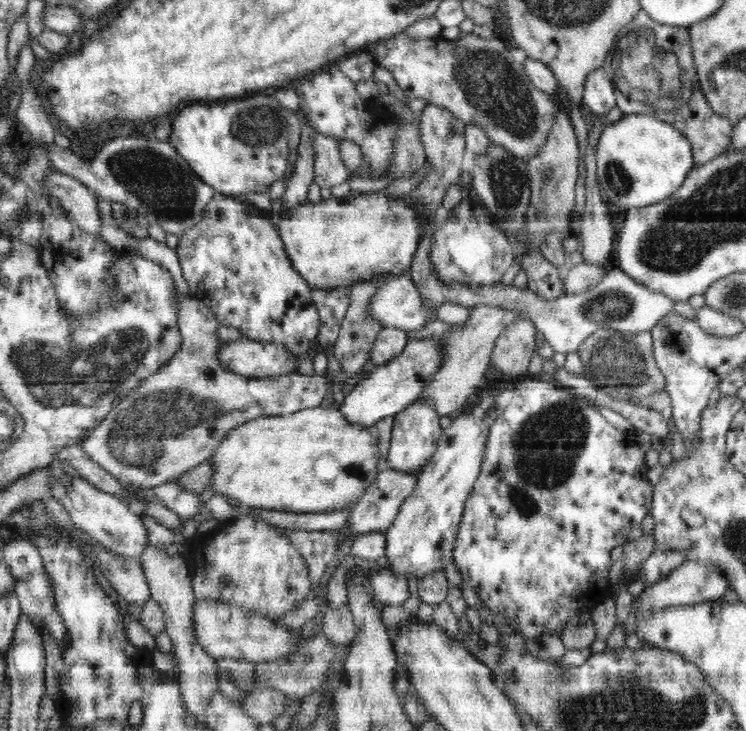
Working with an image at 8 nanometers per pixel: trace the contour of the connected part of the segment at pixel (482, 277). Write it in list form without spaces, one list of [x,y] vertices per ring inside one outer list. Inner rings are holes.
[[[454,220],[444,224],[432,237],[430,259],[434,271],[444,283],[464,283],[472,286],[496,284],[515,260],[515,247],[506,232],[486,220]]]

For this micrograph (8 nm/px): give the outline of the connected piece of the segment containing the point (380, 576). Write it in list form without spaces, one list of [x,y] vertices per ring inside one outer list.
[[[382,568],[374,574],[369,574],[369,585],[380,604],[400,608],[410,594],[407,580],[397,576],[391,568]]]

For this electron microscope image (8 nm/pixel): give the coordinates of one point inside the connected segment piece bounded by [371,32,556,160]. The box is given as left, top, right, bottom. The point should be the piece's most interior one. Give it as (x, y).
(478, 80)

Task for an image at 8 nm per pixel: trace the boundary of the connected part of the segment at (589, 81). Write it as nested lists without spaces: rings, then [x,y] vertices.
[[[598,67],[588,73],[584,84],[582,106],[588,106],[596,115],[606,115],[617,104],[615,100],[616,86],[608,78],[609,73],[604,67]]]

